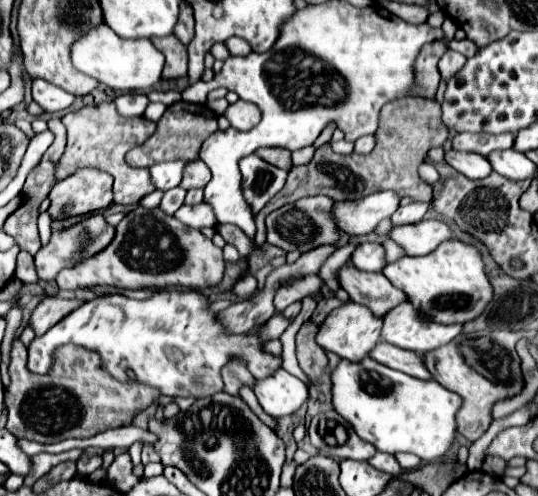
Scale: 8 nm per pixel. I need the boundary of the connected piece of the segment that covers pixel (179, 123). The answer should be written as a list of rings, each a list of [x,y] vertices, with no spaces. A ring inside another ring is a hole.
[[[179,101],[167,107],[167,111],[157,123],[157,131],[153,133],[153,137],[149,137],[143,145],[127,153],[127,163],[131,163],[133,167],[151,167],[165,159],[177,159],[181,157],[181,139],[207,139],[207,135],[211,135],[215,129],[217,129],[217,115],[209,107]]]

